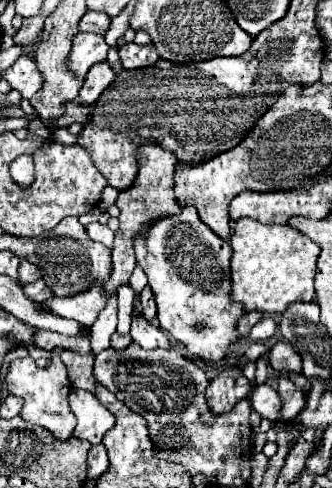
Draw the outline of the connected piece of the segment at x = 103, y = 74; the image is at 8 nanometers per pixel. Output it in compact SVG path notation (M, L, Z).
M107 60L93 64L85 76L85 82L77 100L81 104L93 104L101 96L101 92L113 82L113 78L115 78L115 70Z

